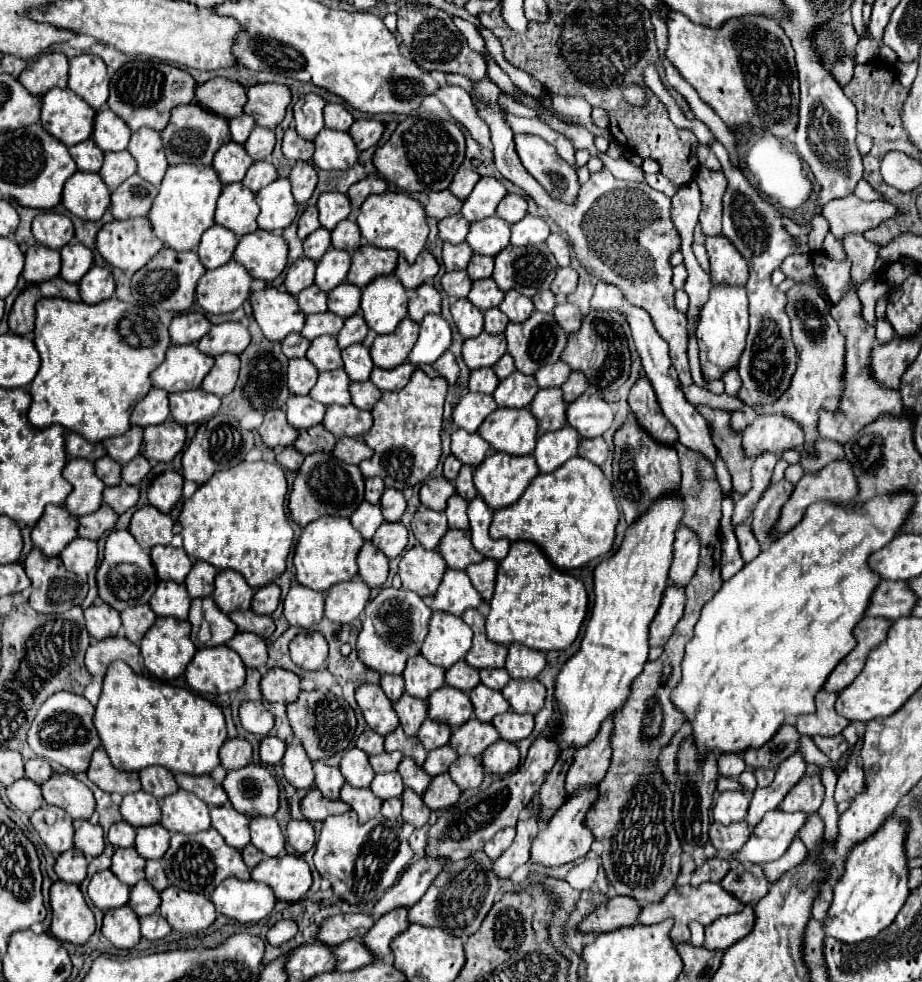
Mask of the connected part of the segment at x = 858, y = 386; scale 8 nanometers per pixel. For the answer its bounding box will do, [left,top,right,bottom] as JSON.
[820,293,904,443]

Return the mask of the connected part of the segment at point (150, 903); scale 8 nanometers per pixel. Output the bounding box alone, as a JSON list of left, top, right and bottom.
[128,881,160,917]

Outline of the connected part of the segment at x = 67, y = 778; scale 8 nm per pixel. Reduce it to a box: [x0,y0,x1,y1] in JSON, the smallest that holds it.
[42,773,96,819]

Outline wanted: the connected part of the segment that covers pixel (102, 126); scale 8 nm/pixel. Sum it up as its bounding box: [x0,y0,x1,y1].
[92,109,132,151]

